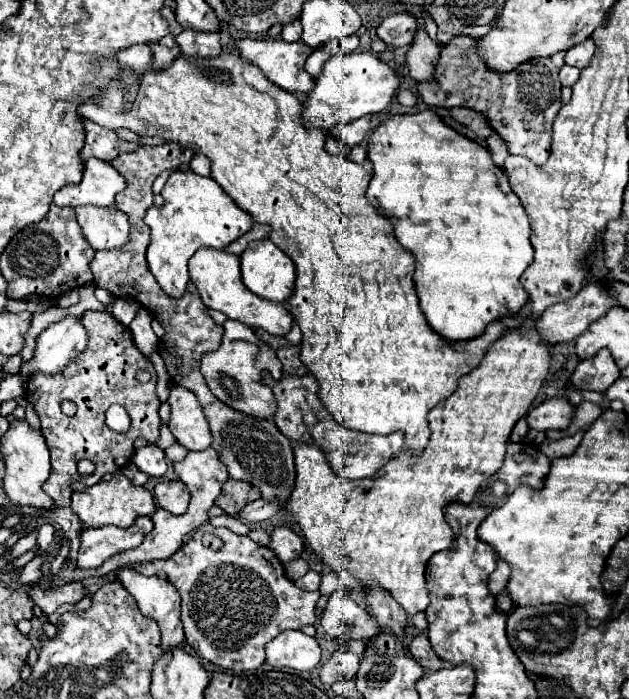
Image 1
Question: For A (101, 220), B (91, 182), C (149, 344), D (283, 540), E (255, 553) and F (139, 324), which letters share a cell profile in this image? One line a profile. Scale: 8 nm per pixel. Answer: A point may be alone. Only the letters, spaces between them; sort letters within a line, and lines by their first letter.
A
B
C F
D
E

